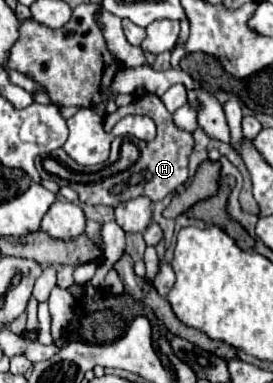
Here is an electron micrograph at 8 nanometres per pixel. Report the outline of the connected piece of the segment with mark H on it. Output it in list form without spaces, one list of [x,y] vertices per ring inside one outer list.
[[[144,93],[144,95],[136,97],[128,107],[116,109],[116,113],[112,113],[112,115],[106,117],[104,129],[110,131],[118,119],[122,119],[126,115],[132,115],[132,113],[146,115],[146,117],[150,117],[156,123],[158,133],[156,133],[154,141],[138,141],[140,159],[128,171],[120,171],[114,177],[108,177],[108,179],[104,179],[100,183],[94,183],[94,191],[90,191],[90,193],[78,193],[78,197],[80,197],[82,203],[116,207],[122,201],[136,199],[140,195],[144,195],[152,203],[156,203],[156,201],[164,199],[166,195],[176,193],[186,183],[186,179],[190,175],[190,171],[188,171],[188,159],[190,159],[192,151],[194,151],[194,137],[192,137],[192,133],[176,127],[174,121],[172,121],[172,113],[166,111],[164,103],[156,95],[152,95],[152,93]]]

